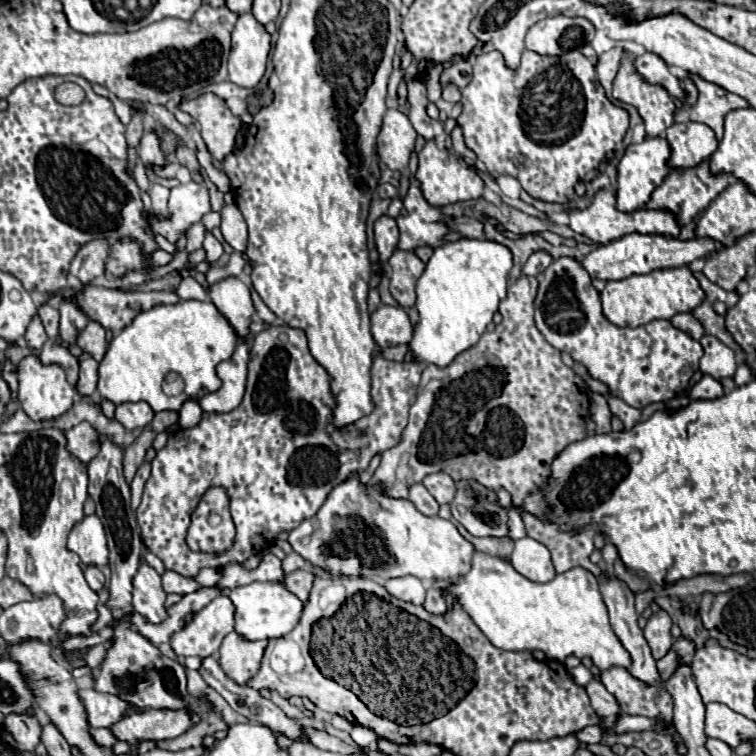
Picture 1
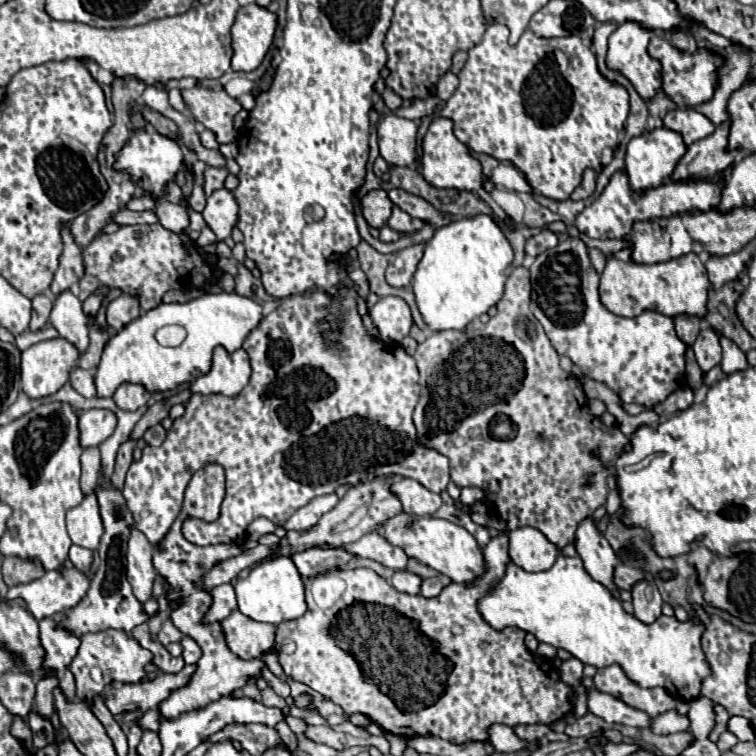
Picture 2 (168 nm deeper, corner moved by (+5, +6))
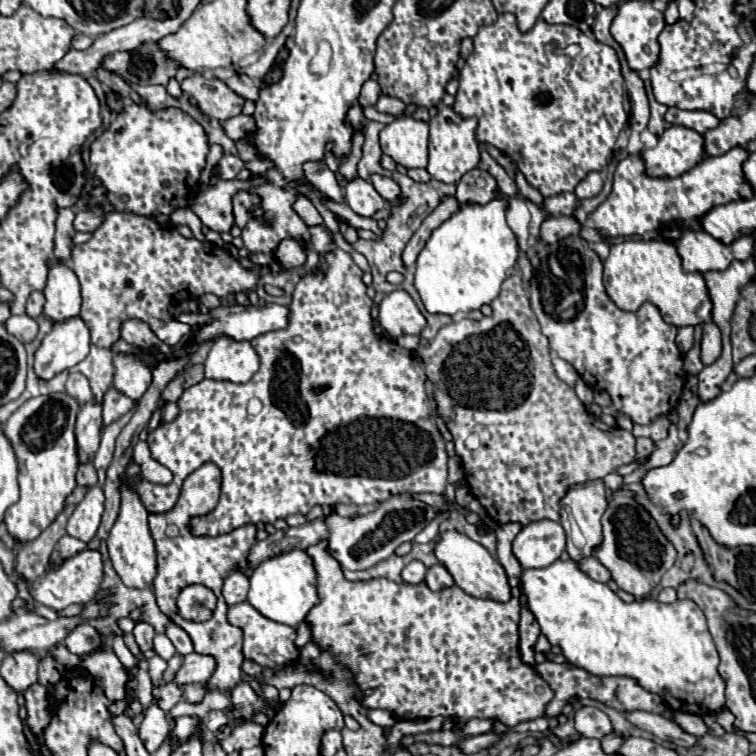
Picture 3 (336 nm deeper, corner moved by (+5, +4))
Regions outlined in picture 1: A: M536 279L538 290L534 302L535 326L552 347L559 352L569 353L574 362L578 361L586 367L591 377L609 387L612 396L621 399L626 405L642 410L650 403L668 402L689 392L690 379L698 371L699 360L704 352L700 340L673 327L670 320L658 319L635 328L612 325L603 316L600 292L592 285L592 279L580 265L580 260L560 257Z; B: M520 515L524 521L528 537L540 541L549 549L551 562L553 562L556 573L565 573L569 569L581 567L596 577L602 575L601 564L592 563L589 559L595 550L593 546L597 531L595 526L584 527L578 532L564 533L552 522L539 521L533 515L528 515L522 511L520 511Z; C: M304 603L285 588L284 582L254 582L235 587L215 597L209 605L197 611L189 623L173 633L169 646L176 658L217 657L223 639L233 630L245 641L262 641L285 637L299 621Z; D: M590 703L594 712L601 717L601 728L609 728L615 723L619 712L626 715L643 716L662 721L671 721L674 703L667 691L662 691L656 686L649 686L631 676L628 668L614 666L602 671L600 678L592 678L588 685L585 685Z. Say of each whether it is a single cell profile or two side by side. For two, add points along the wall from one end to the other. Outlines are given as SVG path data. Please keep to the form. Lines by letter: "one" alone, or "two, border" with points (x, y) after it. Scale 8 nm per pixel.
A: one
B: one
C: two, border (226, 592), (234, 608), (234, 629)
D: two, border (600, 678), (599, 680), (604, 688), (616, 700), (620, 711)

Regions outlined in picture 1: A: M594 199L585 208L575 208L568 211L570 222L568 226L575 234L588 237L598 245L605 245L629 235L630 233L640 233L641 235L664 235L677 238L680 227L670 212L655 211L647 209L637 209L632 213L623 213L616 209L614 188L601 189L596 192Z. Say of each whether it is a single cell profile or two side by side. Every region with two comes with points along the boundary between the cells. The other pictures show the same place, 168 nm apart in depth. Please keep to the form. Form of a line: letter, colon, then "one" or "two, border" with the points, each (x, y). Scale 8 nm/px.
A: one

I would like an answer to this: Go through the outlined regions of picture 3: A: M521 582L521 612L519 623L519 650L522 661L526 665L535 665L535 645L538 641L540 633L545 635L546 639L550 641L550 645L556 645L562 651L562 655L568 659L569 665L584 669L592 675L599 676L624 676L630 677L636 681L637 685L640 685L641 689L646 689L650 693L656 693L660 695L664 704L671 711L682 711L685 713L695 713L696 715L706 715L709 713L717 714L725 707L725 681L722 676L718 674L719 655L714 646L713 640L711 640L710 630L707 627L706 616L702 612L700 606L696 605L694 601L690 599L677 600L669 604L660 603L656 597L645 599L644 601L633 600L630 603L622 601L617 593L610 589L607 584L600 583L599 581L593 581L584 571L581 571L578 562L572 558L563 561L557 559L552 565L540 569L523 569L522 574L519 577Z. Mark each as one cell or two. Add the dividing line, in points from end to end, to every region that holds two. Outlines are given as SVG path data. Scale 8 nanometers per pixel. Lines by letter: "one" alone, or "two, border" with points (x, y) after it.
A: two, border (521, 594), (525, 596), (524, 605), (537, 622), (541, 632)

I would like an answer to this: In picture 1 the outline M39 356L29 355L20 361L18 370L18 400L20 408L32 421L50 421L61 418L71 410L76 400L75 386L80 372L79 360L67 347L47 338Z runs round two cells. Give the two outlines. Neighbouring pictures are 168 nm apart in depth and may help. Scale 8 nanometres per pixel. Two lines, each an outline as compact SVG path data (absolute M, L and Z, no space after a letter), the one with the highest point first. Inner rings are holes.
M47 338L39 353L43 365L60 365L65 371L67 382L75 388L80 372L79 360L73 357L67 347L59 345L55 339Z
M29 355L20 361L17 370L20 408L23 408L32 421L58 419L71 410L77 396L73 386L67 382L65 371L60 365L43 365L39 356Z

